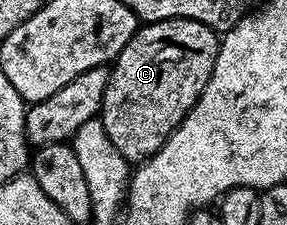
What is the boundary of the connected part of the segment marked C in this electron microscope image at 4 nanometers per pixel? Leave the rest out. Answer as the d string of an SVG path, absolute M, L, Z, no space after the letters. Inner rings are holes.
M166 19L140 26L125 49L121 49L114 59L107 77L107 87L101 96L105 133L109 133L109 141L113 141L121 157L128 161L142 161L159 152L161 145L165 145L167 138L179 128L180 121L201 97L213 73L220 42L220 36L209 25L192 19Z

